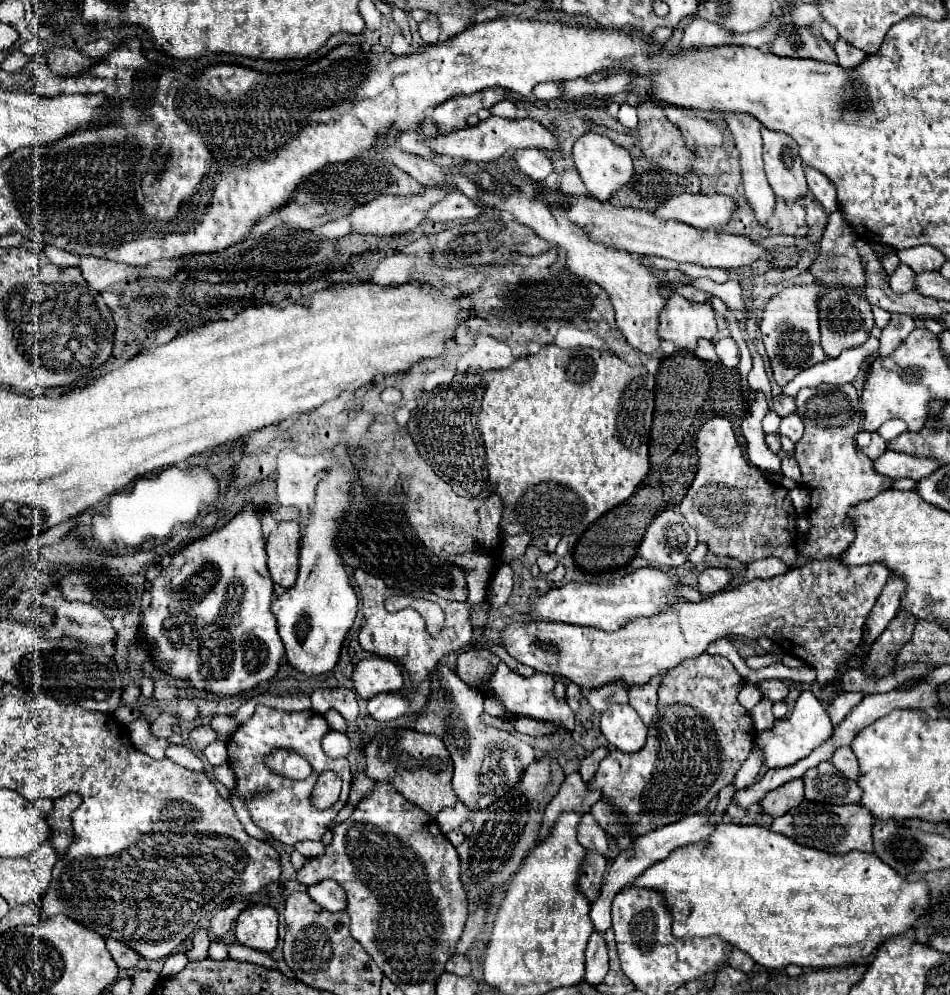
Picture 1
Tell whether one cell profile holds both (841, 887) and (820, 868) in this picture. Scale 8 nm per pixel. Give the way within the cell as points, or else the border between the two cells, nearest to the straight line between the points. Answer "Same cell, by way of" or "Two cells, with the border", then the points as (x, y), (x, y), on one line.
Same cell, by way of (826, 880)

